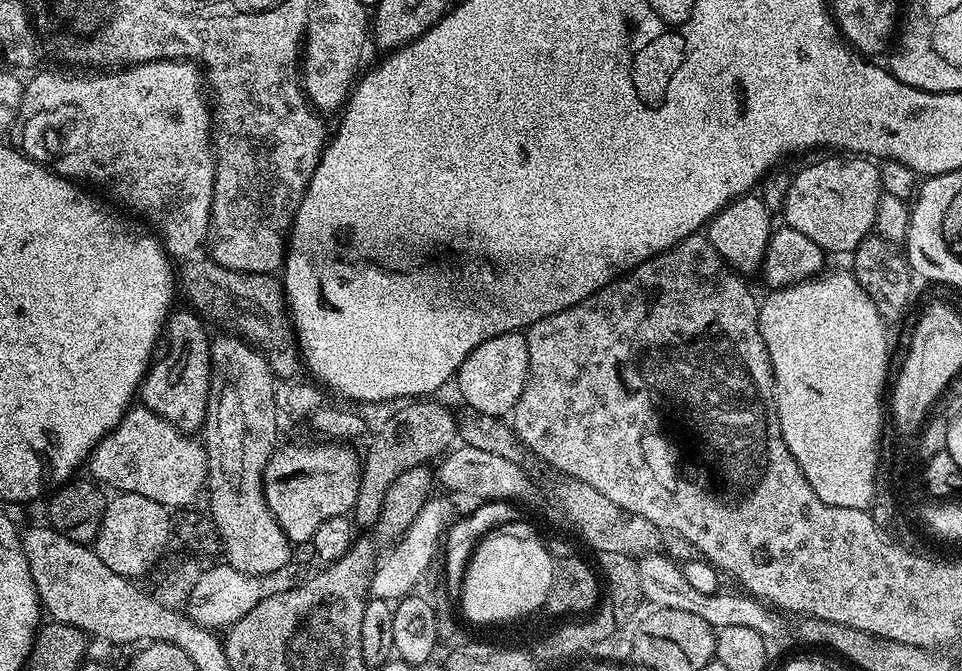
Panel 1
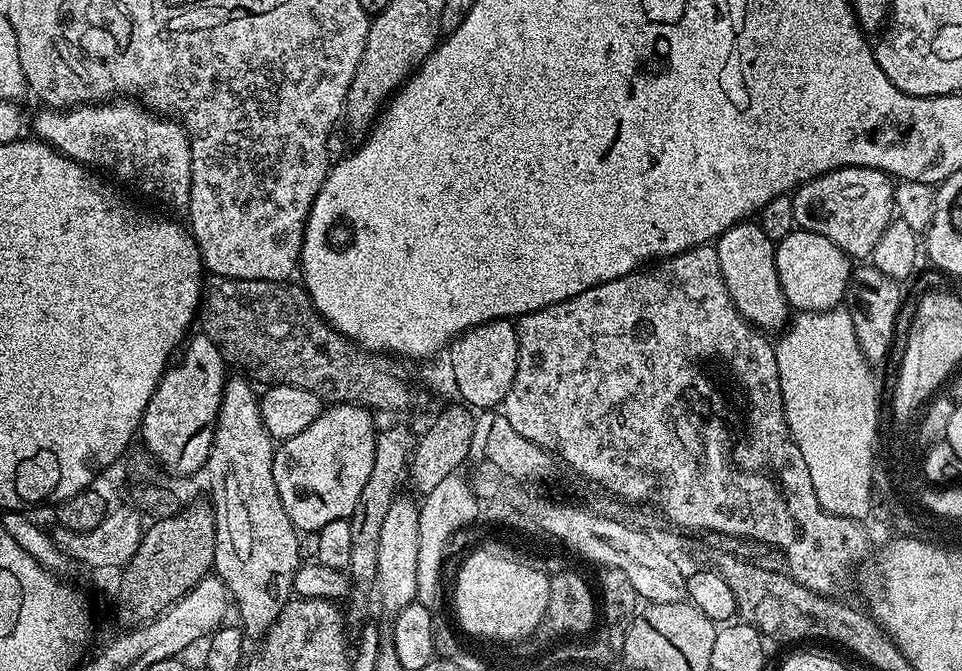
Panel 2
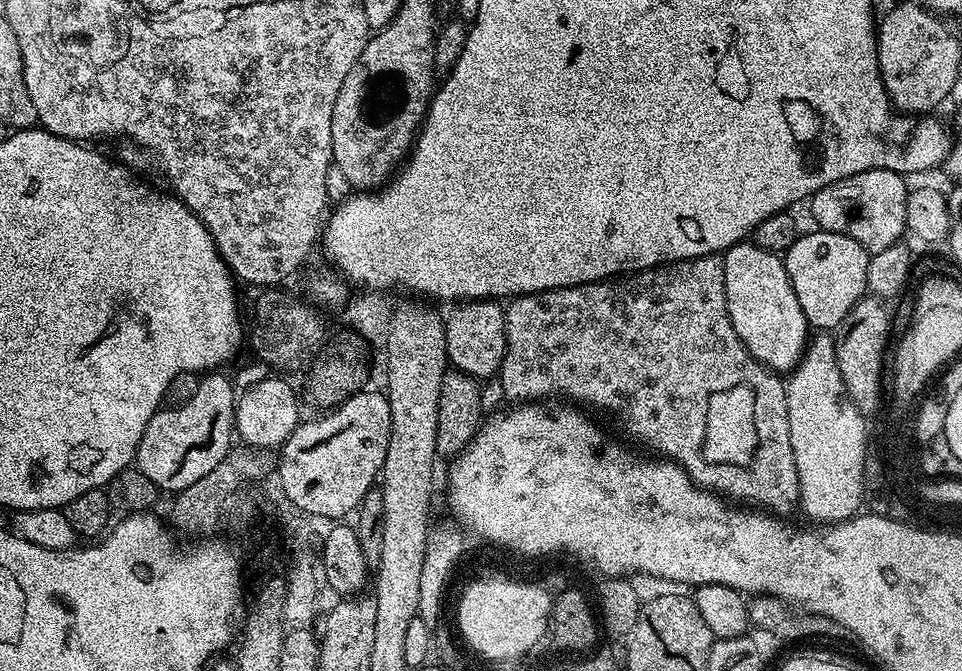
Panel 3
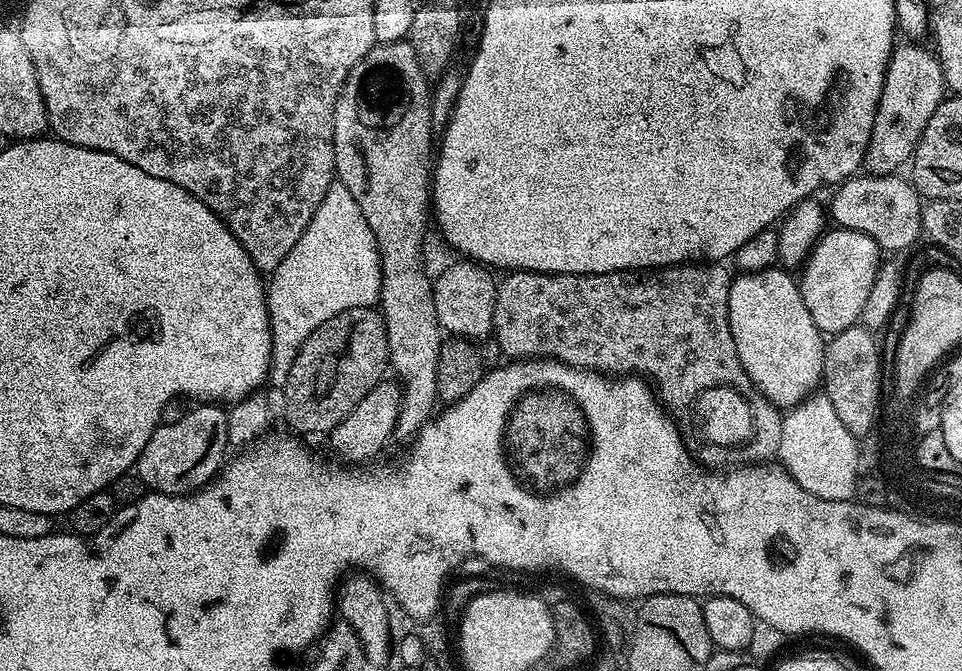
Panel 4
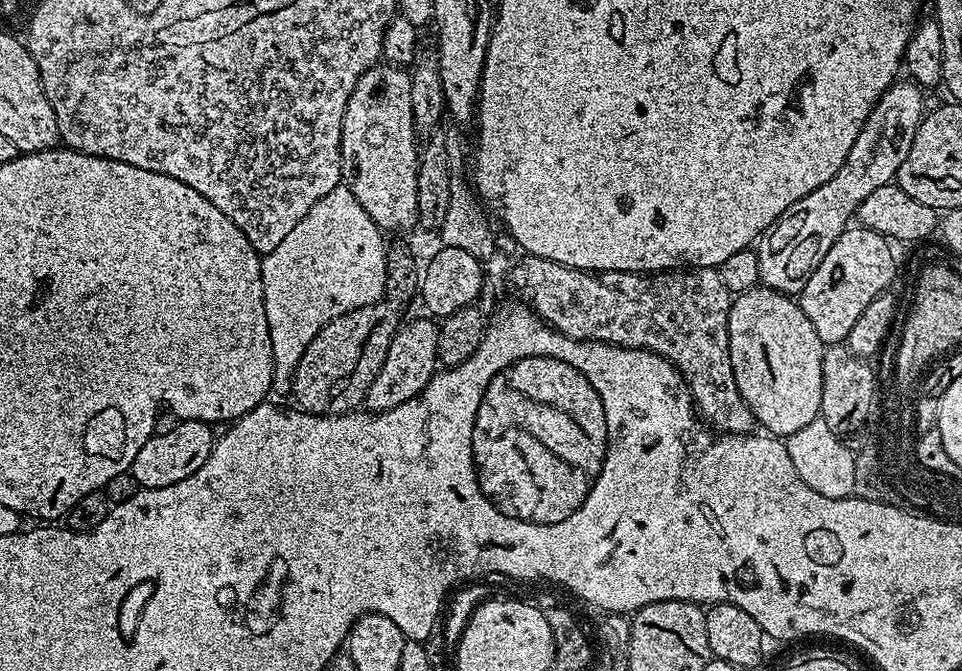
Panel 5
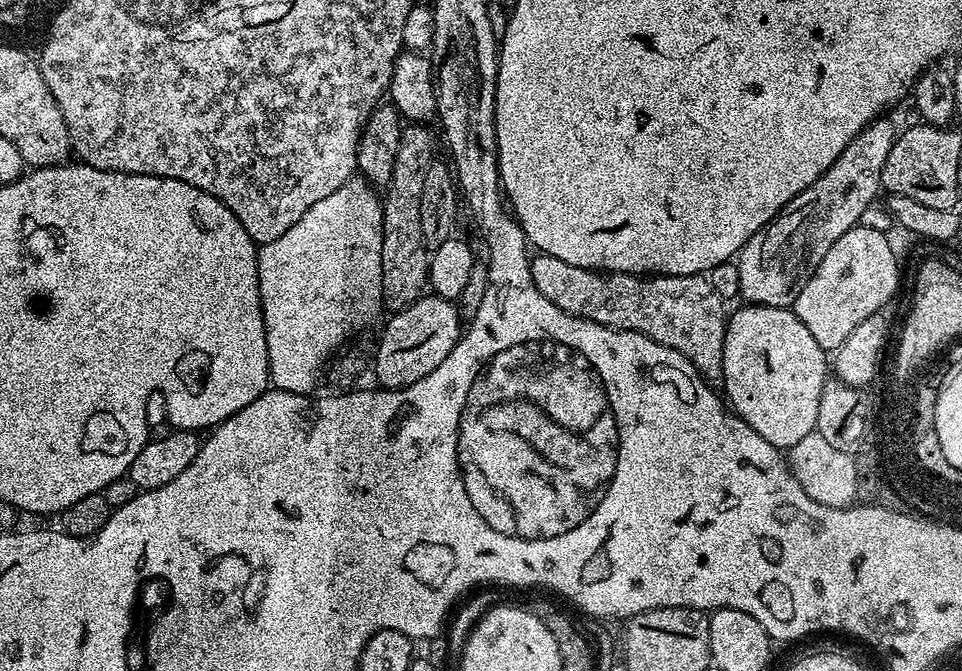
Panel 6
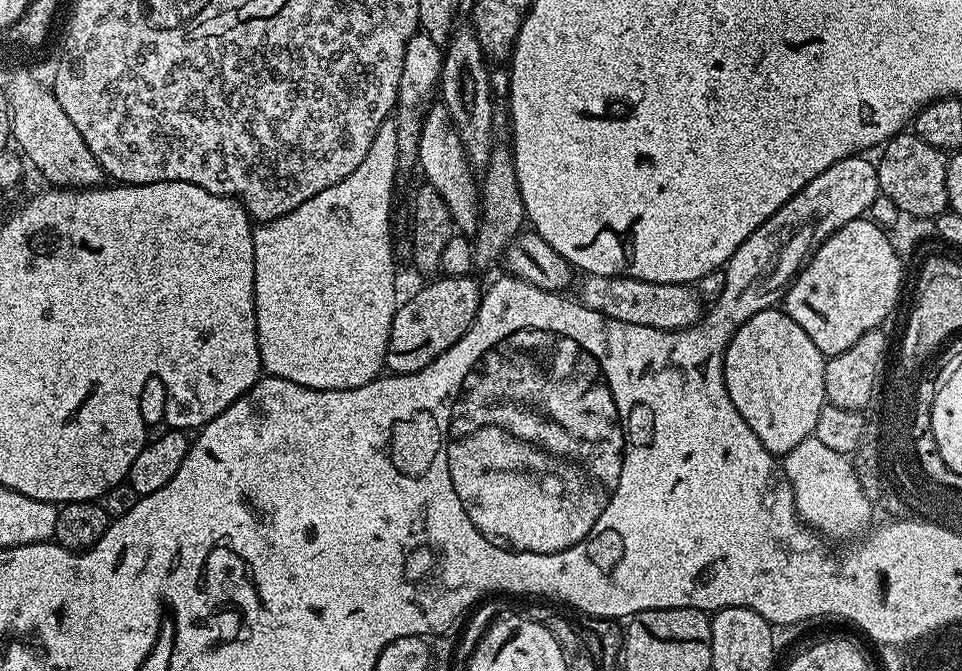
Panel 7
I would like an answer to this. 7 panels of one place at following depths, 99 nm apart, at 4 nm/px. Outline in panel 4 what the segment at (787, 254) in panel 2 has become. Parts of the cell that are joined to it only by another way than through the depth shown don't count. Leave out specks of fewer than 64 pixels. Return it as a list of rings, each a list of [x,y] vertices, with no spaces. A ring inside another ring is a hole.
[[[836,226],[817,240],[802,265],[804,277],[799,277],[798,283],[806,310],[810,310],[810,318],[814,318],[814,326],[818,326],[820,333],[835,334],[859,321],[881,263],[882,250],[874,238],[858,234],[858,230]]]

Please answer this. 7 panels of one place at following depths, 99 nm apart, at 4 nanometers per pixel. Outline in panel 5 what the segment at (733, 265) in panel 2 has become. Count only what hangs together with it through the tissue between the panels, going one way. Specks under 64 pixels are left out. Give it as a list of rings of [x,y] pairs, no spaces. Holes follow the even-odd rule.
[[[757,286],[739,293],[732,301],[730,318],[728,319],[728,333],[730,334],[730,366],[734,366],[734,382],[738,382],[738,394],[750,406],[753,421],[760,424],[765,433],[771,434],[777,438],[787,438],[793,436],[802,426],[814,422],[821,415],[821,381],[822,381],[822,358],[824,357],[825,344],[820,341],[814,326],[810,326],[810,318],[800,309],[799,303],[793,297],[784,295],[783,292],[776,292],[773,288]]]

